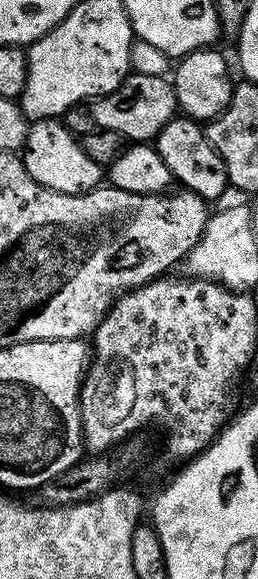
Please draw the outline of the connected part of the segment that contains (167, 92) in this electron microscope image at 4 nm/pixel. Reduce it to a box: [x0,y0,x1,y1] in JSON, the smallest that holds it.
[92,73,178,141]

